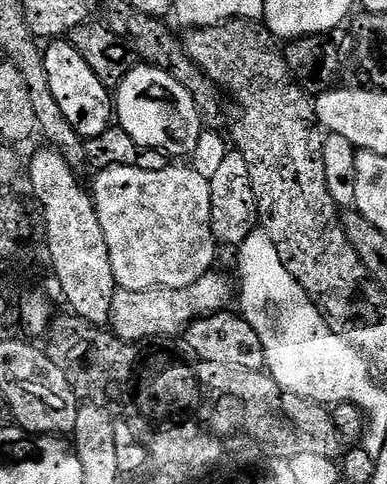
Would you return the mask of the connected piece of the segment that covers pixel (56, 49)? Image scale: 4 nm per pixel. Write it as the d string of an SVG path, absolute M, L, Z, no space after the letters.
M55 39L48 45L51 46L46 46L43 61L48 75L49 90L61 107L65 119L69 121L69 126L84 139L102 135L113 125L113 97L108 86L103 85L97 75L93 75L93 67L89 67L89 63L85 63L85 59L77 55L70 40Z

